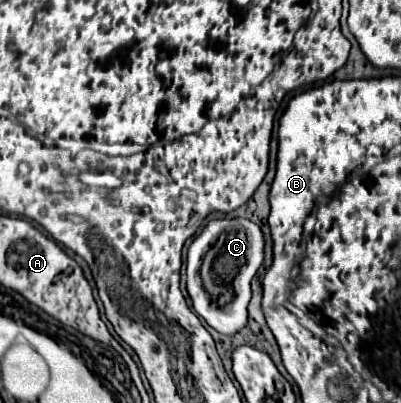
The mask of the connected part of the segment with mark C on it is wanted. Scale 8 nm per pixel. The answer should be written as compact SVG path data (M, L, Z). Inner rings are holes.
M245 218L208 222L202 234L198 234L188 248L186 290L192 308L220 334L234 336L248 320L246 306L250 302L250 280L262 264L262 248L261 229Z

